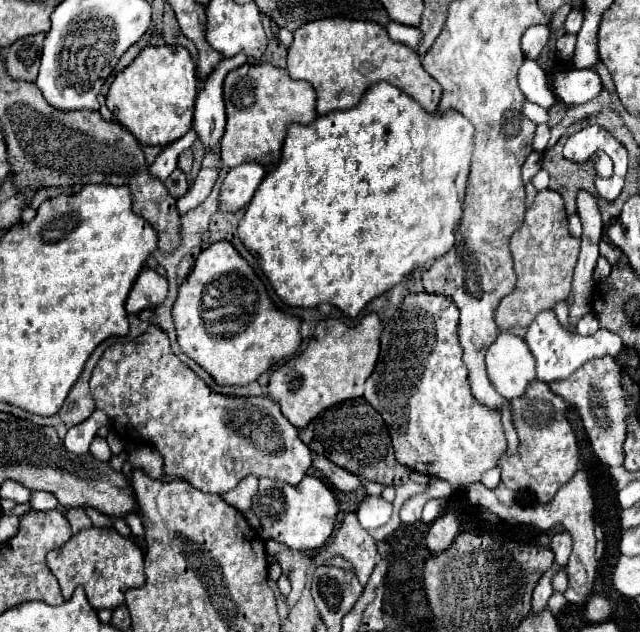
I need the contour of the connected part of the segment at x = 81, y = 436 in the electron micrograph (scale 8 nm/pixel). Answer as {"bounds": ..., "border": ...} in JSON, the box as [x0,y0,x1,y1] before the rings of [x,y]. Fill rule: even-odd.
{"bounds":[63,410,111,454],"border":[[[97,410],[89,420],[85,420],[79,426],[73,426],[67,432],[67,436],[63,438],[65,448],[69,452],[73,452],[73,454],[87,454],[89,452],[89,446],[91,446],[91,442],[95,438],[95,434],[97,434],[97,430],[101,426],[107,426],[107,424],[111,424],[109,416],[105,416],[101,410]]]}

